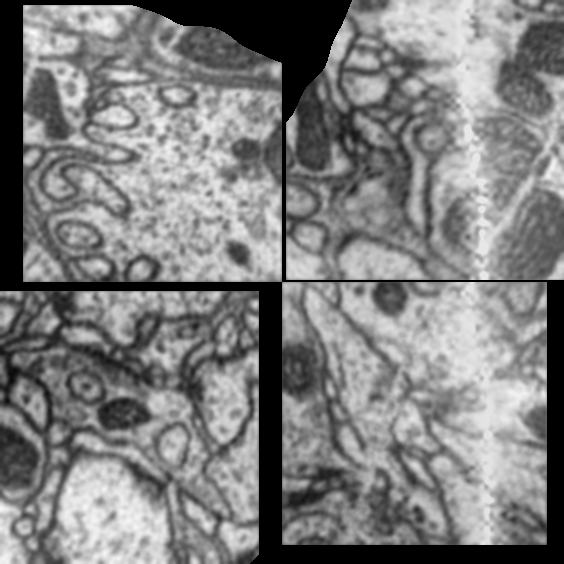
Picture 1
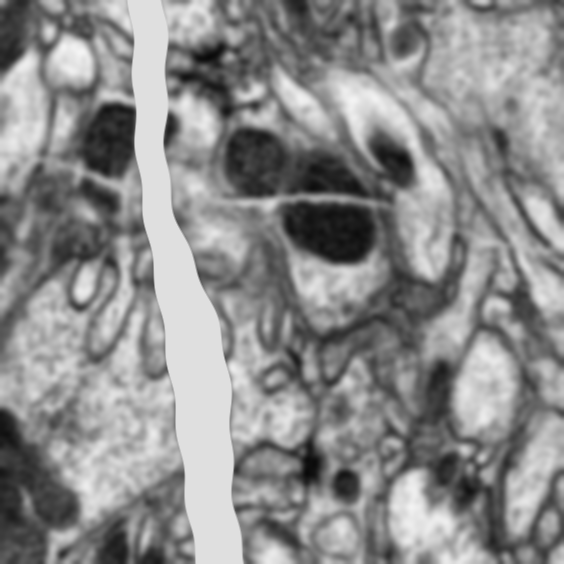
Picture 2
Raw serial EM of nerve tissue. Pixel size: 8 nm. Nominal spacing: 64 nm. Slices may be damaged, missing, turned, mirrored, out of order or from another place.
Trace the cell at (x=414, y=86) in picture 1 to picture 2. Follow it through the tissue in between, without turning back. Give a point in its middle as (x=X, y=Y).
(x=227, y=55)

